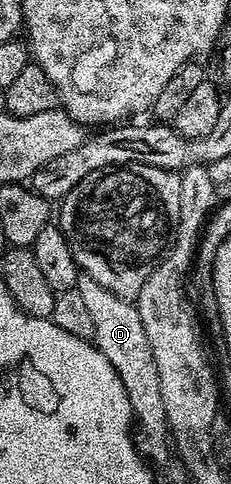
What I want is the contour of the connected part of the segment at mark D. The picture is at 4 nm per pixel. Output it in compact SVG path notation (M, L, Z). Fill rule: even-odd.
M84 273L78 276L76 290L82 296L87 311L90 312L94 345L106 356L111 367L114 367L131 401L137 452L152 466L163 467L169 461L169 453L171 457L168 421L159 390L158 369L154 365L154 356L151 355L147 333L143 328L143 321L136 304L107 291L96 283L95 279Z

